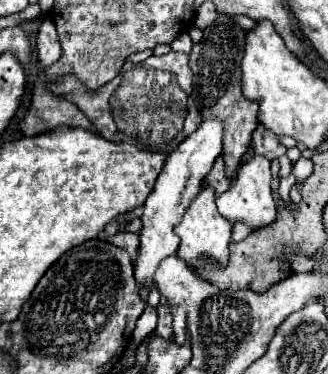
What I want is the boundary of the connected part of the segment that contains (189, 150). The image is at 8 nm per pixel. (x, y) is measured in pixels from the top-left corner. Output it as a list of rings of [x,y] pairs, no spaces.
[[[210,117],[204,119],[194,133],[190,133],[166,159],[162,173],[156,179],[156,185],[152,193],[148,195],[144,203],[144,213],[142,213],[142,229],[140,229],[140,247],[136,251],[136,261],[134,261],[134,277],[136,277],[136,291],[140,293],[142,289],[154,291],[156,281],[154,273],[160,261],[166,257],[176,255],[178,247],[178,235],[174,233],[174,225],[180,221],[184,209],[188,203],[196,197],[200,191],[200,185],[208,171],[214,165],[214,159],[222,153],[222,135],[224,135],[224,123],[220,117]]]

